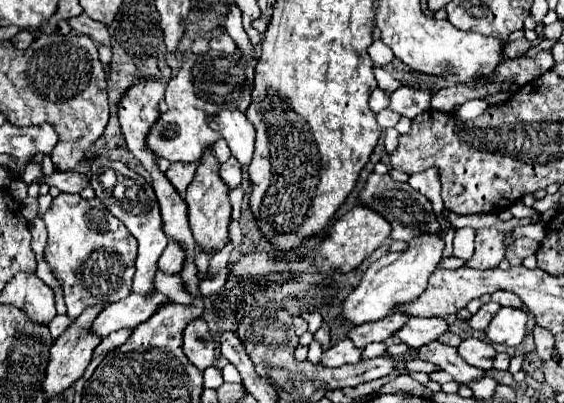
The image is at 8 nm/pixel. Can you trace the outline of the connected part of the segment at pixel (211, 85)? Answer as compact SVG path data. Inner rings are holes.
M209 51L205 55L193 55L187 59L179 73L167 83L165 101L169 109L167 113L161 113L161 117L153 123L153 129L145 139L147 149L171 163L199 161L205 147L211 147L219 139L219 135L209 129L207 119L213 117L213 113L221 111L225 105L245 111L251 101L253 73L255 63L239 55Z

